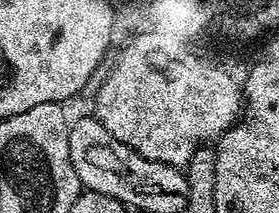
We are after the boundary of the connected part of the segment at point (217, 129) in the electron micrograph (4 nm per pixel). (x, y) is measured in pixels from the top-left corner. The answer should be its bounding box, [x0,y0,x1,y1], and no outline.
[93,31,244,169]

